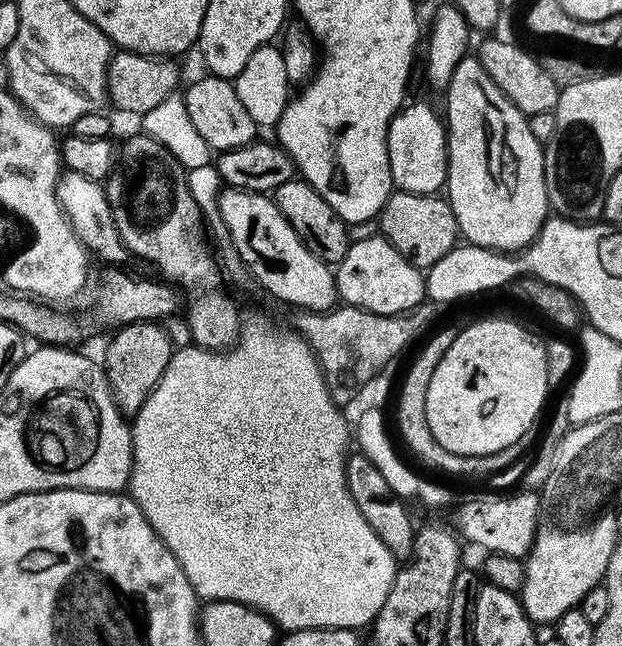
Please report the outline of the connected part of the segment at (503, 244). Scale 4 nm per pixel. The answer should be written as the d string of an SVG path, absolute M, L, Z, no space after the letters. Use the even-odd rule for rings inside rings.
M469 54L464 56L458 62L458 66L454 66L454 78L450 78L446 95L448 95L448 116L446 112L446 135L448 137L446 199L454 210L454 218L456 219L456 227L459 235L467 243L477 244L483 248L492 248L495 252L519 253L534 242L534 238L542 230L545 220L550 215L548 195L546 194L546 174L544 173L545 145L540 144L538 138L534 138L534 133L531 132L528 125L528 117L518 110L518 106L514 106L514 102L510 102L510 98L506 98L506 94L502 94L502 90L498 90L494 78L490 78L490 74L486 74L482 62L475 55Z

